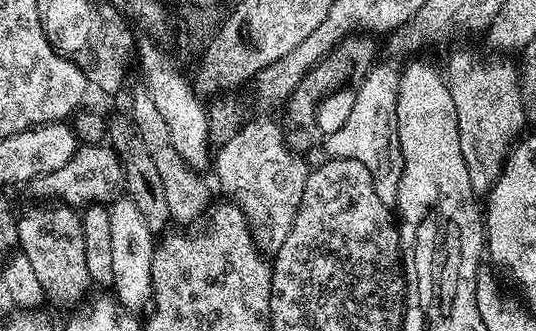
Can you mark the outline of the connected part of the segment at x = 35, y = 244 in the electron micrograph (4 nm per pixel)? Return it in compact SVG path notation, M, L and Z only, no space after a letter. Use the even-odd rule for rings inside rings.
M40 202L18 217L18 246L26 254L45 295L66 304L81 303L93 282L88 272L81 215L71 206L59 202Z

